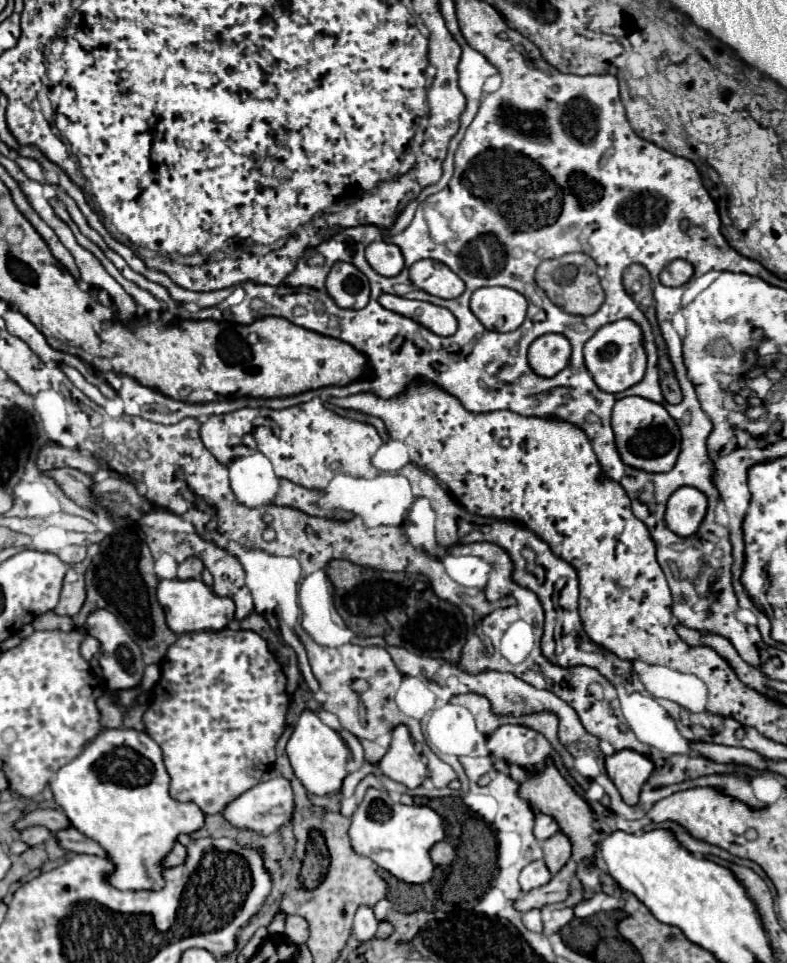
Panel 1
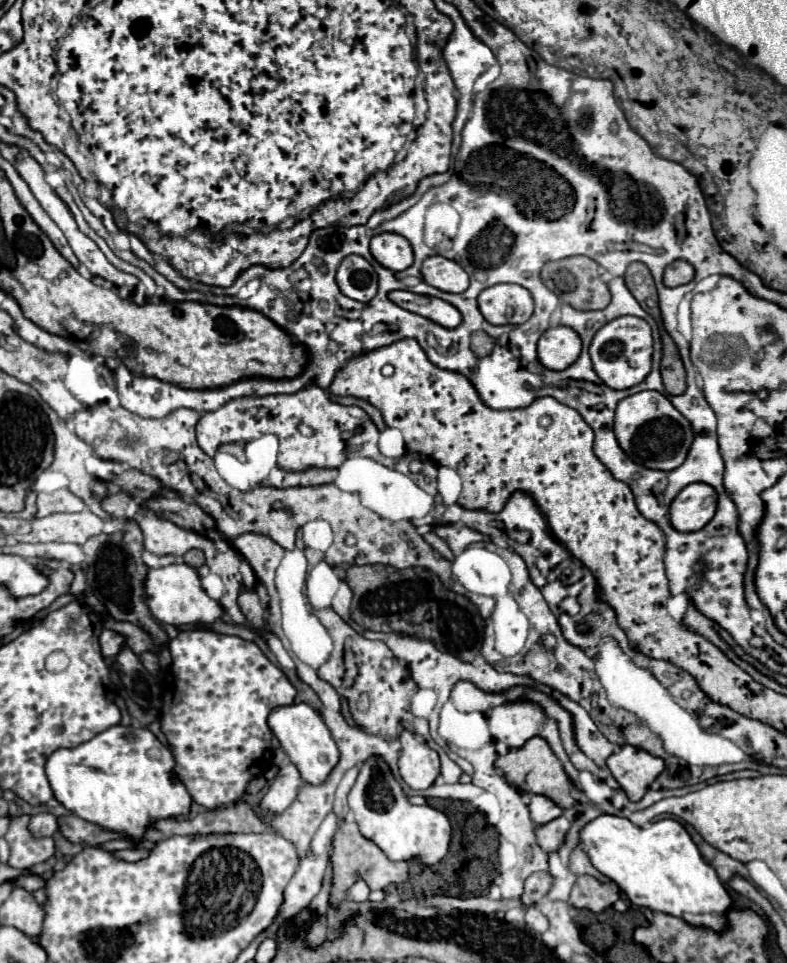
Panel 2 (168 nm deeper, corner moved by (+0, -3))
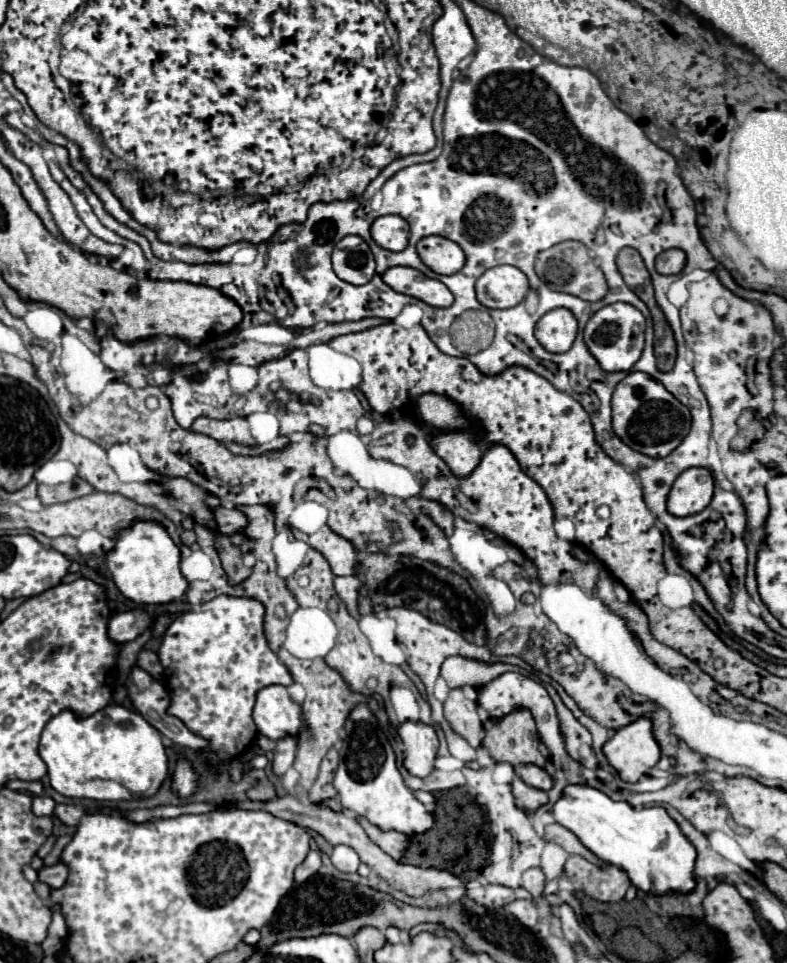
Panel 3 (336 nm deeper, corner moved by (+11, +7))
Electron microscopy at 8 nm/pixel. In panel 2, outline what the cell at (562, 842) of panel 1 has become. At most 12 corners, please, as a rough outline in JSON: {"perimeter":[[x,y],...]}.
{"perimeter":[[565,817],[537,827],[537,843],[555,853],[571,823]]}

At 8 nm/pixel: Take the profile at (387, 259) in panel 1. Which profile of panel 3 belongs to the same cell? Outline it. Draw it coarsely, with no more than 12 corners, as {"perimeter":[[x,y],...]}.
{"perimeter":[[400,215],[372,223],[374,241],[388,251],[408,245],[410,227]]}

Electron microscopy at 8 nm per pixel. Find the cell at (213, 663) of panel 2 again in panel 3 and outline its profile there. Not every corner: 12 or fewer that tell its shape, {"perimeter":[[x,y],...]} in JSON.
{"perimeter":[[218,595],[158,655],[168,713],[230,761],[258,737],[256,693],[292,683],[264,605]]}

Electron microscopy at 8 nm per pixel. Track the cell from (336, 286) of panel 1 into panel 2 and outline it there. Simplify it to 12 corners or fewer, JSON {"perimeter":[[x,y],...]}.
{"perimeter":[[359,255],[337,269],[337,285],[349,299],[369,303],[377,273]]}

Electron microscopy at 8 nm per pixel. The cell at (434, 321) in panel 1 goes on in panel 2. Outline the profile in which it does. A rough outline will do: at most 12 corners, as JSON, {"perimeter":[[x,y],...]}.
{"perimeter":[[391,291],[405,311],[455,329],[461,313],[447,301],[411,291]]}

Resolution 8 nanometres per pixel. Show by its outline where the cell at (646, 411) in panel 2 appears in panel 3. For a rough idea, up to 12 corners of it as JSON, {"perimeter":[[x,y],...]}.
{"perimeter":[[646,373],[612,395],[614,433],[632,449],[670,455],[690,409]]}

